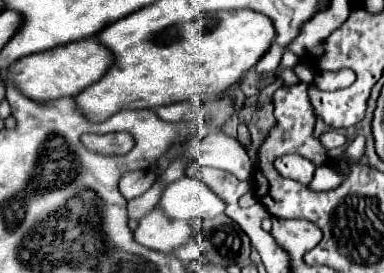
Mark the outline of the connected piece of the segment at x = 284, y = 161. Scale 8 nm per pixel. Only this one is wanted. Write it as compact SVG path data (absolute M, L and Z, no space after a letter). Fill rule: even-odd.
M281 155L275 159L275 169L289 179L295 179L303 185L309 185L313 175L311 175L311 161L301 157L301 155Z

